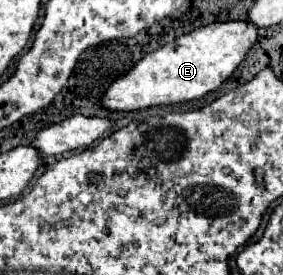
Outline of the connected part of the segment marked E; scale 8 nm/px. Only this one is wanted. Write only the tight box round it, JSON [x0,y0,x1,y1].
[101,22,257,110]

